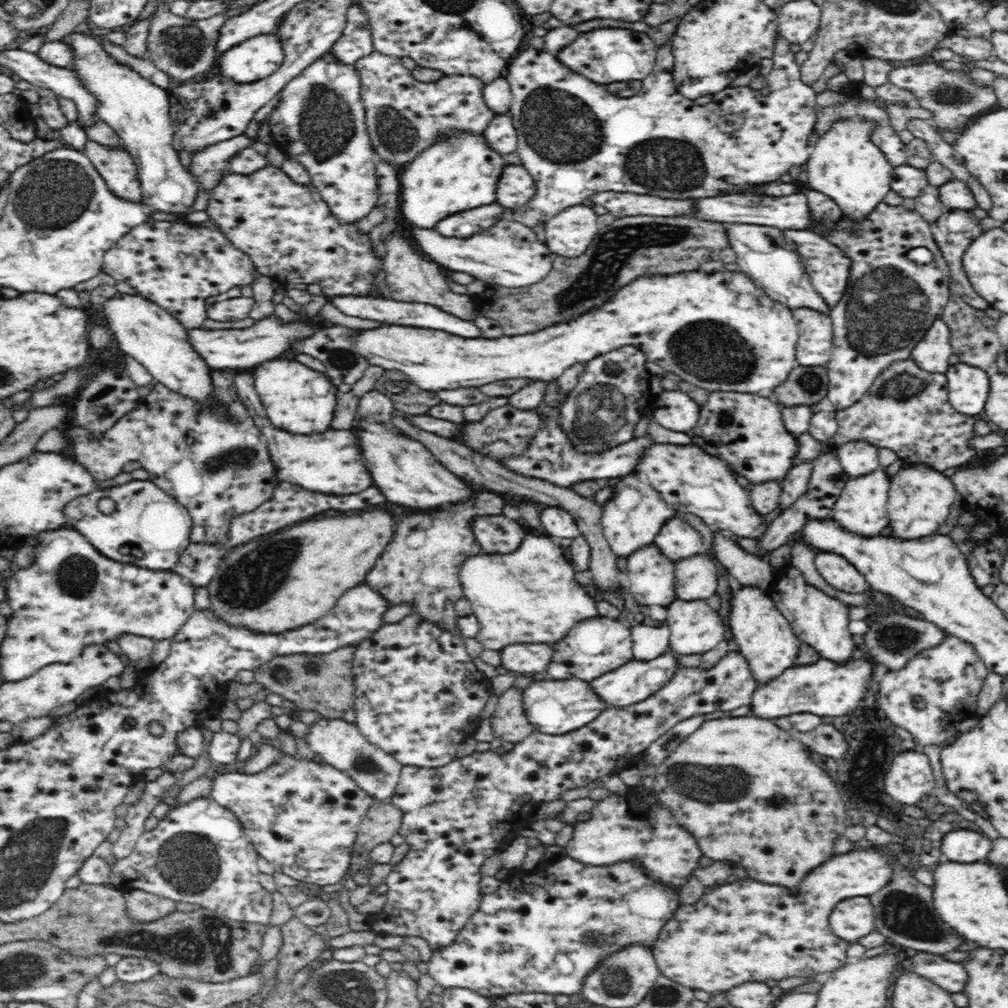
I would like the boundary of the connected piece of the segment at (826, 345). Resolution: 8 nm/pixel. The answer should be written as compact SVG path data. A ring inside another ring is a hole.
M796 308L800 336L796 344L796 360L802 366L824 366L831 357L834 342L831 318L810 308Z

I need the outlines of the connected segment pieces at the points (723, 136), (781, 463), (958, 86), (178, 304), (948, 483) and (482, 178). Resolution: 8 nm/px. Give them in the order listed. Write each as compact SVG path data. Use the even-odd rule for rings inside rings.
M780 34L775 38L773 69L766 76L770 89L768 95L763 96L749 85L728 86L713 94L712 101L705 106L697 106L677 91L671 71L675 65L671 41L657 47L656 66L652 74L642 79L641 89L631 95L632 98L618 98L606 92L605 85L594 84L588 78L574 74L573 70L566 70L566 66L548 52L530 48L514 54L504 77L512 93L510 114L518 132L516 152L522 166L536 182L536 196L511 212L511 219L534 228L545 224L564 208L582 204L588 196L598 192L632 192L674 200L710 198L728 190L758 195L762 186L777 181L793 165L806 163L811 154L807 142L817 122L817 94L810 85L802 82L800 67L790 45L791 42ZM726 116L738 116L742 120L738 130L722 130L720 120Z
M712 391L706 400L706 406L700 410L697 425L686 433L692 436L694 444L726 462L734 473L746 477L752 485L781 481L798 462L795 458L798 452L797 437L786 430L780 404L755 393Z
M936 60L921 65L895 67L890 70L888 80L900 88L909 90L918 101L917 106L932 112L934 116L929 122L938 129L966 129L974 118L999 108L999 101L992 87L976 85L966 72L947 70Z
M152 218L134 226L107 250L101 266L104 273L132 286L138 295L167 310L186 328L200 328L206 322L206 298L234 290L234 286L252 286L255 267L247 254L234 247L218 229Z
M925 464L904 465L891 478L890 500L887 502L889 526L892 528L891 536L899 540L914 540L914 538L924 538L934 534L938 527L946 522L953 504L958 499L957 490L951 478Z
M456 133L441 137L433 146L422 150L400 174L400 216L411 226L432 228L456 212L496 202L498 174L506 166L504 158L490 152L484 136Z

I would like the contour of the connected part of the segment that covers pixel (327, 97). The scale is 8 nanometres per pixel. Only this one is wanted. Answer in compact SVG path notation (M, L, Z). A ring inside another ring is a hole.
M331 51L316 58L300 76L280 92L280 102L269 115L273 144L280 148L284 156L292 156L310 174L311 183L320 191L322 199L328 203L332 215L342 223L356 223L364 218L378 200L378 180L375 148L365 124L365 108L361 95L361 82L355 65L342 64L331 55Z

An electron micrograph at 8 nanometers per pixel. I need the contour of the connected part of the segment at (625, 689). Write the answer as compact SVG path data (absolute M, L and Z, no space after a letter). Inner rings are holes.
M667 653L665 656L658 656L656 660L650 660L648 666L646 664L642 666L640 660L632 660L626 666L612 670L610 674L603 674L601 677L595 678L594 682L589 683L595 696L602 702L609 704L610 707L624 708L624 706L632 706L650 698L674 676L678 668L680 668L680 664L676 661L675 654Z

